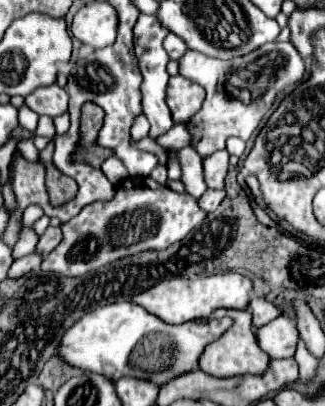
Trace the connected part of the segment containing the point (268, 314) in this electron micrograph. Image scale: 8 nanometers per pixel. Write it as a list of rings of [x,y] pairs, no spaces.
[[[253,298],[249,302],[249,310],[251,310],[251,316],[253,316],[253,326],[255,328],[259,328],[259,326],[271,322],[273,318],[281,316],[281,312],[271,302],[267,302],[265,298]]]

